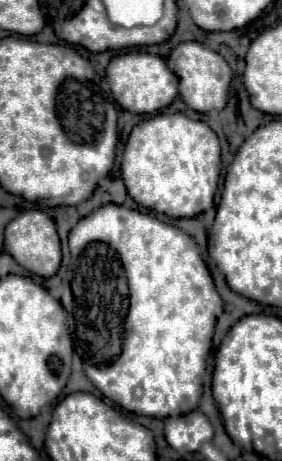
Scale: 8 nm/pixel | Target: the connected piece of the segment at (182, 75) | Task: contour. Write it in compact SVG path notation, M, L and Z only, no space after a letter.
M195 41L181 43L167 57L167 67L177 75L179 95L187 103L187 107L191 107L193 111L199 111L199 113L209 113L213 109L221 111L227 105L231 69L219 53L215 53L215 51L203 47L201 43L195 43Z

